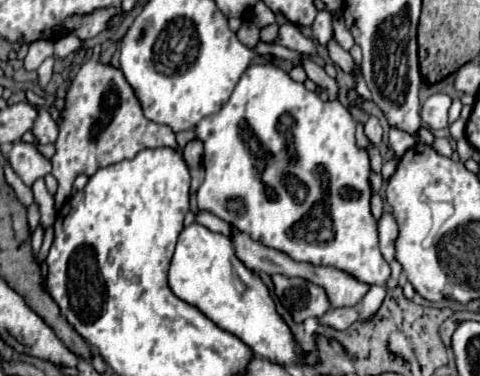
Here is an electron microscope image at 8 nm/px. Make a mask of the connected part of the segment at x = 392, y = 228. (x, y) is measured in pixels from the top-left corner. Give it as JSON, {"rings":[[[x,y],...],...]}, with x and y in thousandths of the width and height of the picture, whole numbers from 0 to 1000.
{"rings":[[[798,566],[798,577],[790,582],[790,652],[794,652],[798,684],[810,699],[823,689],[827,620],[831,620],[831,604],[827,604],[827,582],[819,577],[819,566]]]}

